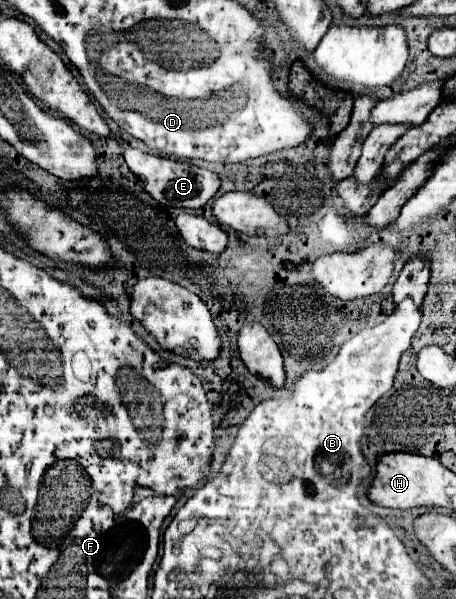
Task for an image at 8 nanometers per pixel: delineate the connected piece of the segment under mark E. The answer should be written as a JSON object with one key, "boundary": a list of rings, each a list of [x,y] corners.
{"boundary":[[[127,148],[123,152],[123,158],[125,158],[125,164],[129,166],[129,170],[137,178],[141,178],[149,196],[155,198],[165,208],[191,208],[191,210],[203,208],[207,204],[207,200],[213,198],[215,192],[219,190],[217,174],[207,168],[199,168],[199,166],[193,166],[187,162],[177,162],[177,160],[145,154],[137,148]]]}

